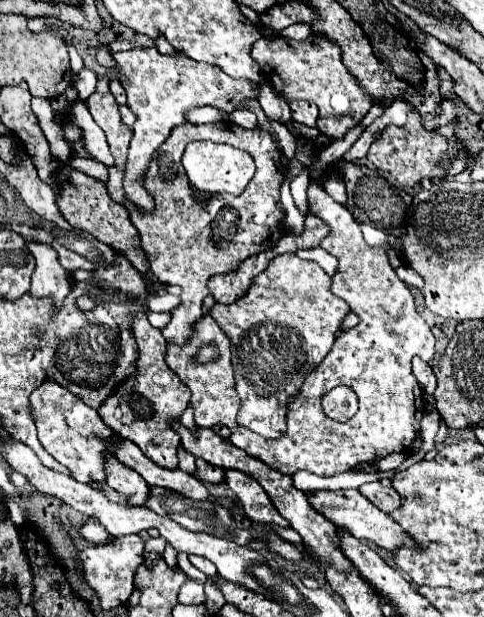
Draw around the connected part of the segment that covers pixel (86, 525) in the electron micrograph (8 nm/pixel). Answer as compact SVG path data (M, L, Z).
M88 517L80 525L80 537L92 545L106 545L112 541L110 533L104 529L104 525L100 525L100 521L96 521L96 517Z

